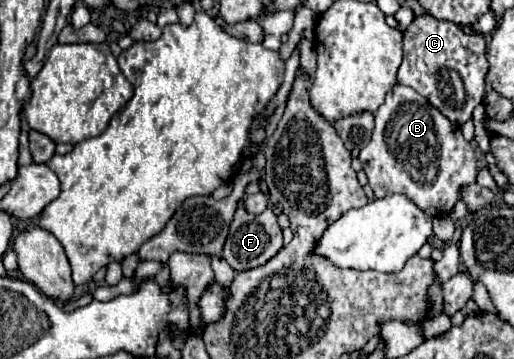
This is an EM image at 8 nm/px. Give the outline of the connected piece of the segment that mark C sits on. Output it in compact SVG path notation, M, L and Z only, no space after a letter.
M416 16L404 32L404 60L398 70L398 84L420 92L452 124L460 126L472 118L474 106L486 94L486 74L486 46L480 34L468 32L452 22L436 20L434 16Z

